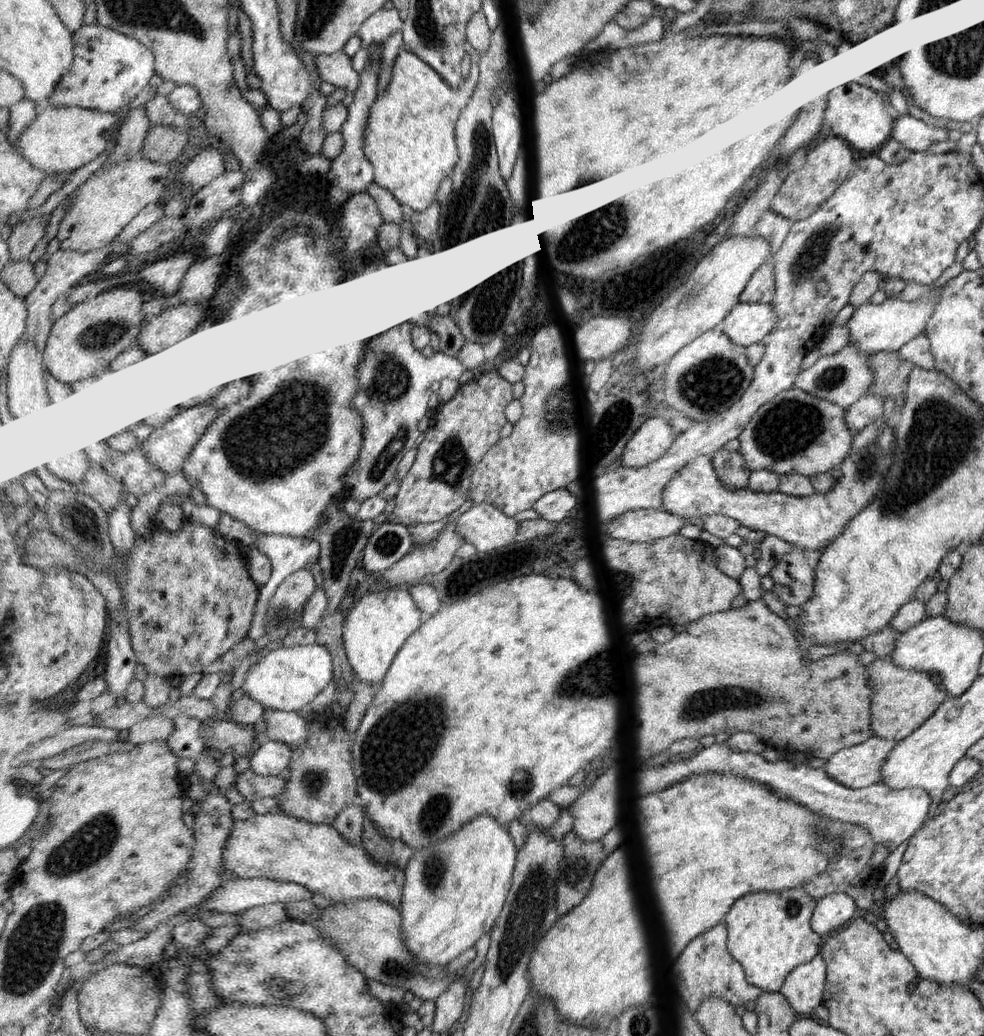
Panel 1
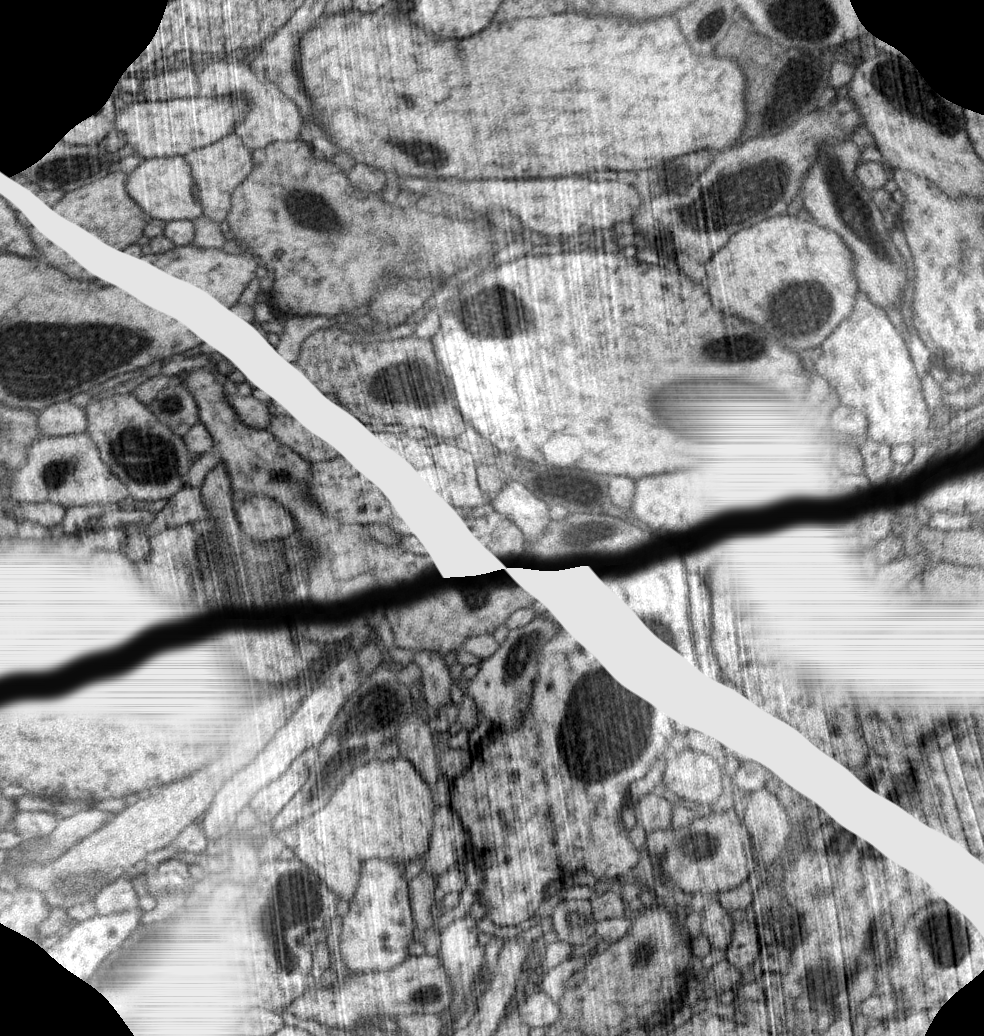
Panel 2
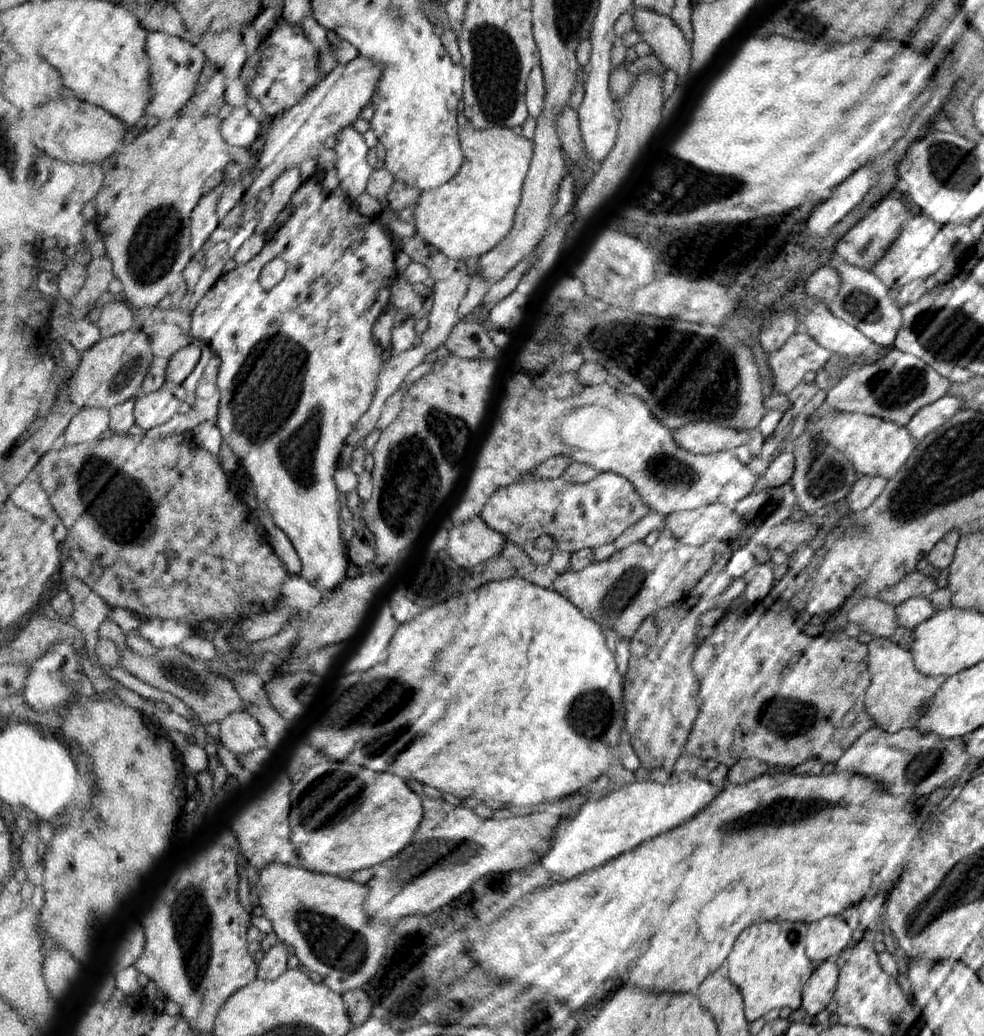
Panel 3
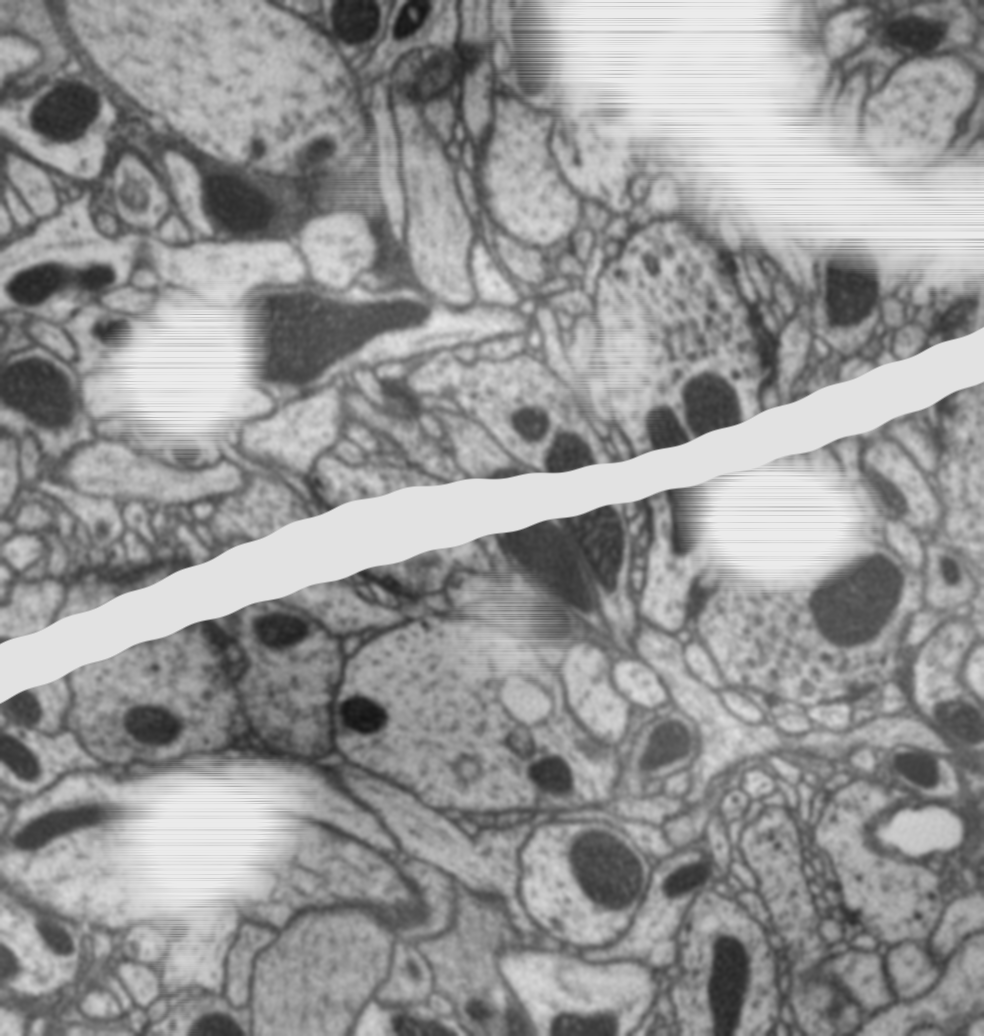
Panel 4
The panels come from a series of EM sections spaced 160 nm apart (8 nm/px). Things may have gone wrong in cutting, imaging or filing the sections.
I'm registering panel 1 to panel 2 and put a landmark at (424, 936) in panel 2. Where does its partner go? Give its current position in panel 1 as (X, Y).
(339, 70)

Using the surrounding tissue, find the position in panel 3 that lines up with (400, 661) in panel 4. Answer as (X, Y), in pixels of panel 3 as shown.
(575, 638)

